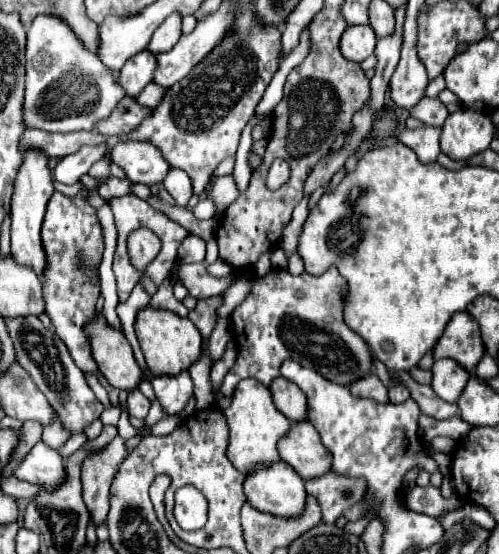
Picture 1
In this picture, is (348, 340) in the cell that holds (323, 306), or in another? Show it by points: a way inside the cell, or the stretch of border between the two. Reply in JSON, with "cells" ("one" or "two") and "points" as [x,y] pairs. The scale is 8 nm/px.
{"cells":"one","points":[[332,325]]}

